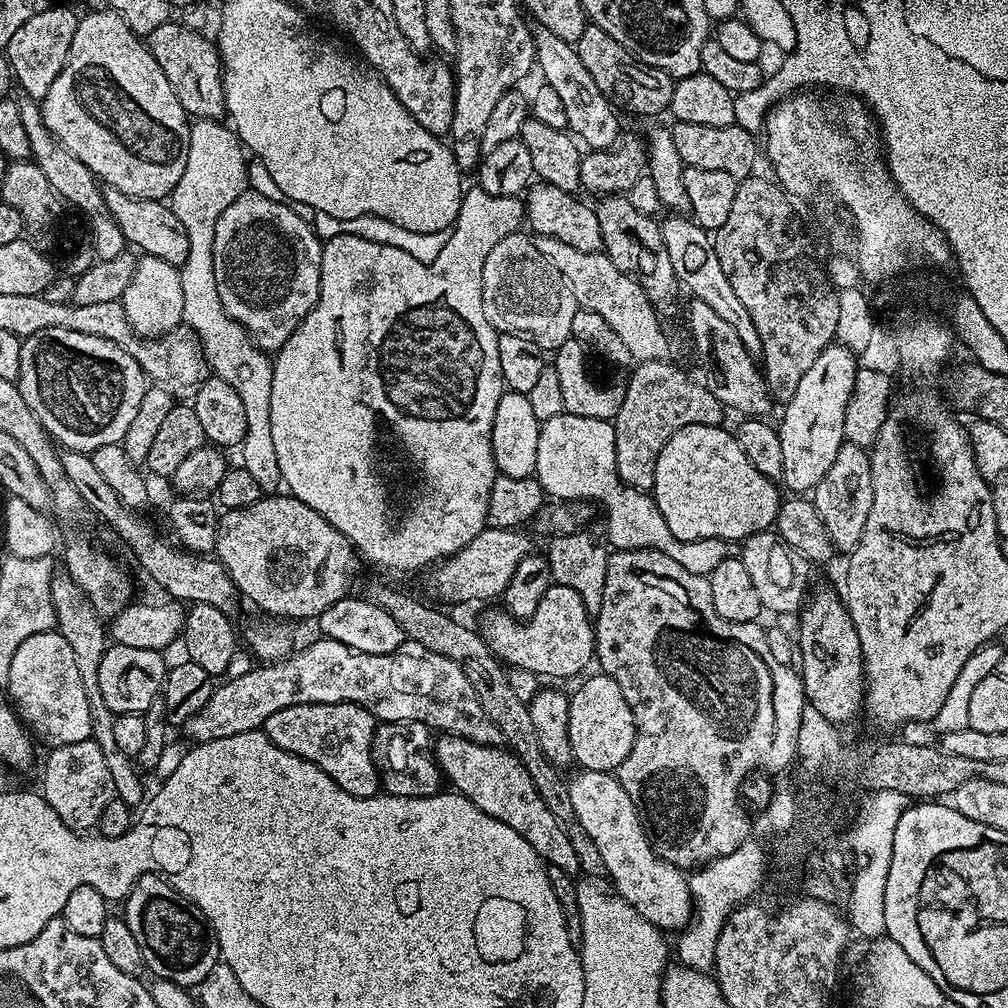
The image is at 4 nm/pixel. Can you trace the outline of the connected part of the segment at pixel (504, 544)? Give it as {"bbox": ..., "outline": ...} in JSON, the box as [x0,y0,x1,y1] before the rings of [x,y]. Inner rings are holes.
{"bbox":[427,526,532,604],"outline":[[[486,526],[467,546],[458,550],[455,556],[439,561],[427,573],[428,588],[434,599],[449,600],[452,604],[468,604],[471,600],[503,597],[518,562],[522,562],[522,558],[529,556],[532,551],[532,544],[524,530]]]}

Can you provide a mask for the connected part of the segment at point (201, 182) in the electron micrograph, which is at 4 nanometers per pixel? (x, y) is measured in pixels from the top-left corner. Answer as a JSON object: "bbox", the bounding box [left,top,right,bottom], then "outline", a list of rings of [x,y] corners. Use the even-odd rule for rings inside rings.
{"bbox":[170,119,282,494],"outline":[[[197,119],[188,133],[190,146],[186,154],[186,170],[182,170],[182,178],[178,178],[178,186],[174,186],[170,197],[172,213],[178,222],[182,222],[190,242],[190,254],[186,254],[186,262],[179,269],[183,323],[199,338],[211,375],[234,386],[238,398],[242,398],[242,407],[246,410],[246,438],[238,449],[239,463],[250,470],[261,493],[272,494],[282,484],[278,453],[274,451],[274,437],[270,430],[273,357],[260,348],[248,331],[230,318],[230,314],[226,314],[222,298],[218,298],[218,282],[214,282],[214,230],[222,210],[249,187],[248,164],[244,161],[246,152],[235,131],[219,119]]]}

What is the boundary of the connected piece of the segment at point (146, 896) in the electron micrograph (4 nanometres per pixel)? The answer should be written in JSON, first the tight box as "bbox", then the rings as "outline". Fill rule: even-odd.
{"bbox":[122,871,220,986],"outline":[[[155,871],[139,876],[123,901],[122,907],[124,907],[122,919],[130,926],[138,947],[142,949],[145,969],[149,973],[153,972],[151,974],[153,977],[185,986],[199,986],[206,978],[206,974],[214,970],[214,966],[220,960],[220,947],[214,930],[208,924],[202,910],[198,910],[198,906],[194,906],[185,896],[178,894],[178,890],[171,888],[163,876]]]}

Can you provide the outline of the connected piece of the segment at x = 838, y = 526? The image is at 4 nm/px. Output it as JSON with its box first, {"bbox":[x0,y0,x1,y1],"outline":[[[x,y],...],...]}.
{"bbox":[814,442,874,554],"outline":[[[846,442],[838,450],[838,458],[834,458],[834,466],[826,470],[822,482],[818,482],[814,489],[816,509],[830,534],[832,545],[835,546],[837,553],[850,554],[858,546],[862,538],[862,530],[866,530],[870,502],[874,502],[874,486],[872,485],[872,458],[869,449]]]}

